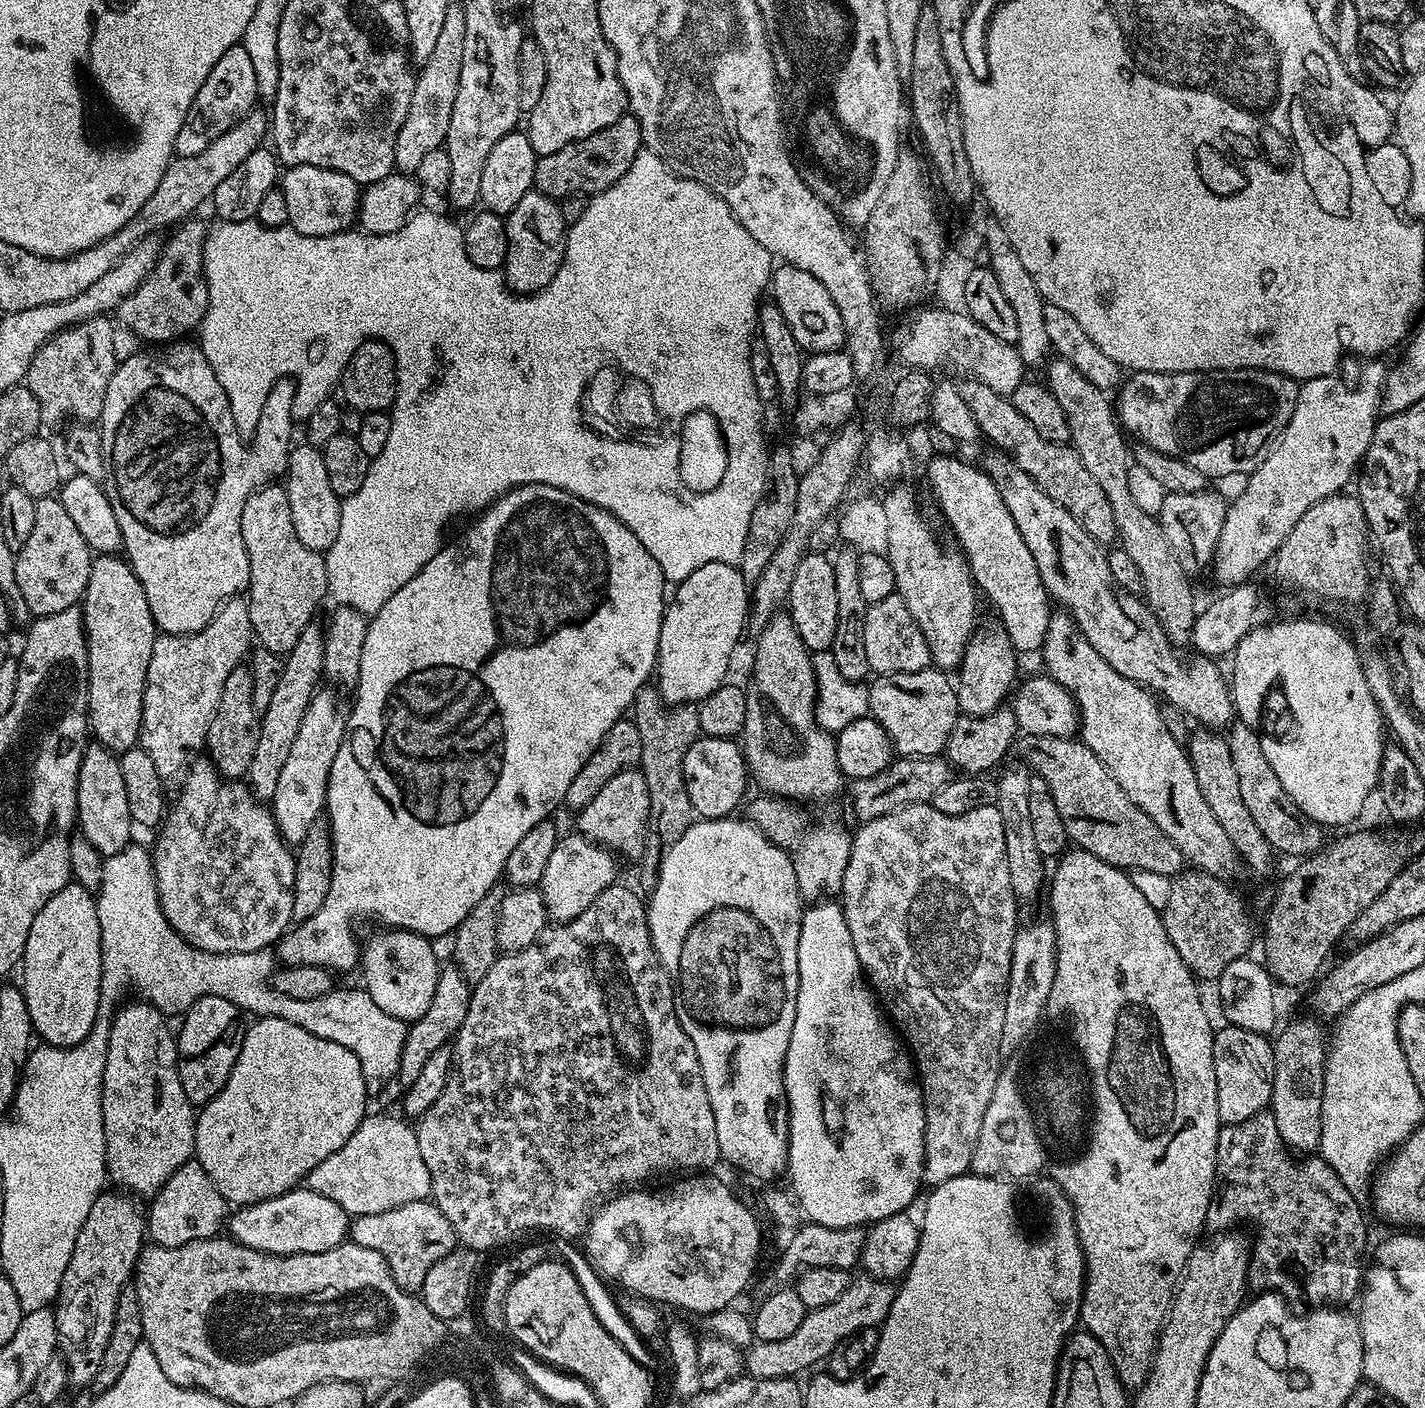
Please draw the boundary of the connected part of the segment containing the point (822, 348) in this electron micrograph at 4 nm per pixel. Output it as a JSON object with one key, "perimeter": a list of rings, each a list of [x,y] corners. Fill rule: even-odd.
{"perimeter":[[[781,263],[772,274],[770,296],[778,310],[782,310],[790,330],[794,330],[794,338],[805,353],[832,352],[844,344],[842,314],[838,314],[838,306],[834,306],[826,286],[822,286],[814,274],[806,274],[806,270],[798,270],[798,266]]]}

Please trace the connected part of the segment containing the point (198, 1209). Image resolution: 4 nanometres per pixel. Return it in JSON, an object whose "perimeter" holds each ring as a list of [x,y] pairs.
{"perimeter":[[[195,1158],[187,1160],[178,1170],[174,1170],[174,1174],[170,1174],[156,1195],[151,1197],[149,1208],[146,1208],[146,1236],[152,1244],[160,1244],[164,1248],[177,1248],[178,1246],[186,1246],[195,1240],[211,1240],[217,1235],[216,1232],[225,1227],[226,1217],[230,1212],[230,1205],[224,1200],[222,1194],[218,1192],[218,1186],[214,1186],[214,1182],[210,1182],[210,1174],[206,1174],[206,1170],[202,1170],[202,1166]]]}

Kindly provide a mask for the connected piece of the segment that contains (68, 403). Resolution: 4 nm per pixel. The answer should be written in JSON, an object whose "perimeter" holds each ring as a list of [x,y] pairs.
{"perimeter":[[[107,315],[96,316],[74,328],[64,328],[59,334],[45,342],[34,354],[28,367],[26,386],[38,398],[40,418],[45,425],[56,424],[67,416],[76,422],[99,421],[102,402],[106,398],[106,386],[110,386],[110,378],[116,373],[117,359],[114,354],[114,334],[116,328],[108,321]]]}

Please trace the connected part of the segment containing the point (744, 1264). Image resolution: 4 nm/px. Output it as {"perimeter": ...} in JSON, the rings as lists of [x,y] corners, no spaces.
{"perimeter":[[[712,1174],[685,1175],[677,1179],[680,1181],[673,1188],[660,1188],[657,1192],[624,1190],[595,1209],[586,1229],[586,1255],[600,1276],[617,1280],[624,1290],[649,1302],[677,1304],[688,1312],[707,1313],[708,1300],[732,1302],[736,1292],[742,1291],[756,1272],[760,1260],[760,1224],[718,1177],[708,1175]]]}

